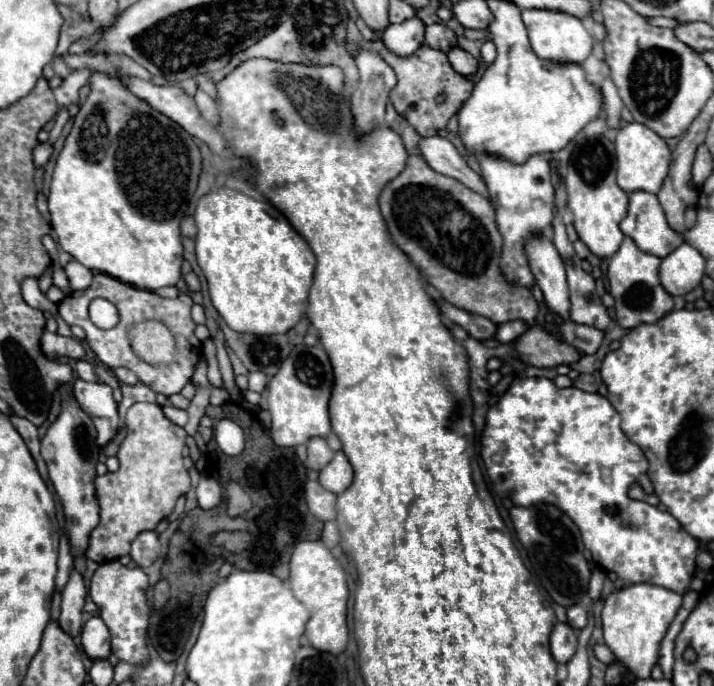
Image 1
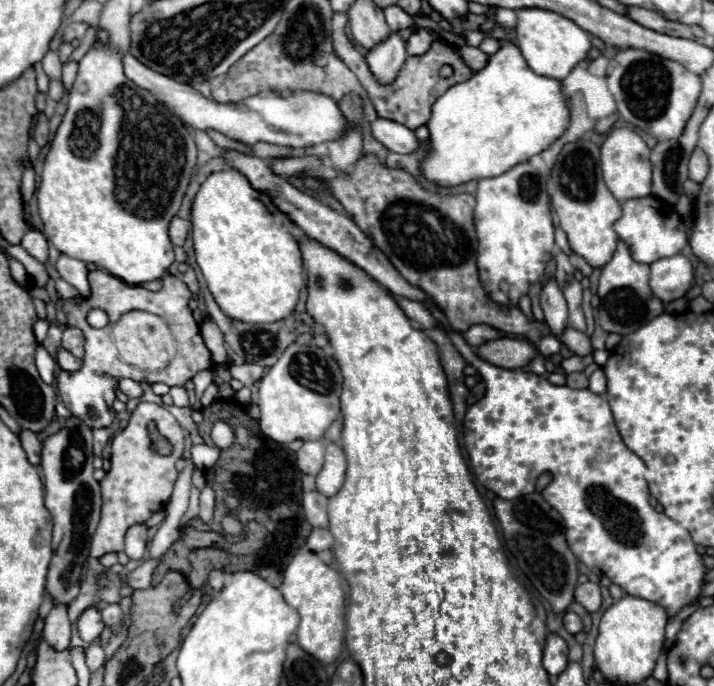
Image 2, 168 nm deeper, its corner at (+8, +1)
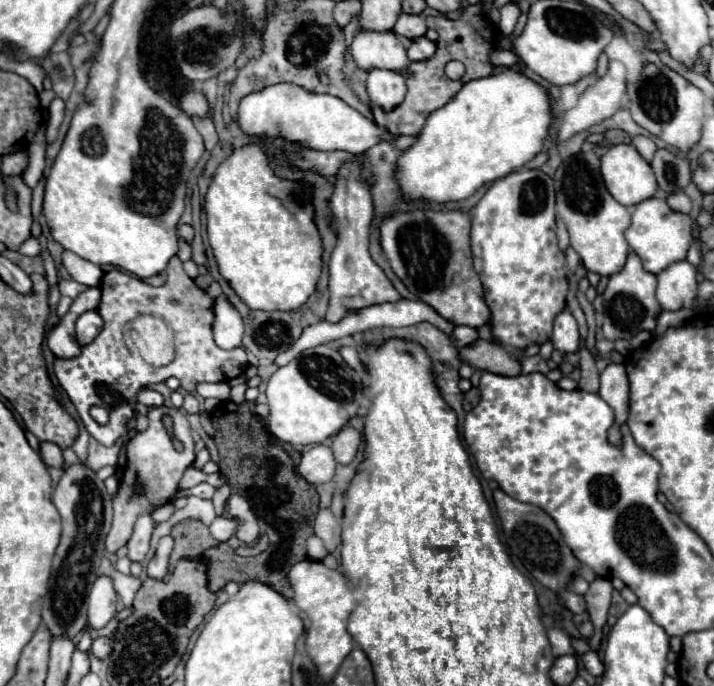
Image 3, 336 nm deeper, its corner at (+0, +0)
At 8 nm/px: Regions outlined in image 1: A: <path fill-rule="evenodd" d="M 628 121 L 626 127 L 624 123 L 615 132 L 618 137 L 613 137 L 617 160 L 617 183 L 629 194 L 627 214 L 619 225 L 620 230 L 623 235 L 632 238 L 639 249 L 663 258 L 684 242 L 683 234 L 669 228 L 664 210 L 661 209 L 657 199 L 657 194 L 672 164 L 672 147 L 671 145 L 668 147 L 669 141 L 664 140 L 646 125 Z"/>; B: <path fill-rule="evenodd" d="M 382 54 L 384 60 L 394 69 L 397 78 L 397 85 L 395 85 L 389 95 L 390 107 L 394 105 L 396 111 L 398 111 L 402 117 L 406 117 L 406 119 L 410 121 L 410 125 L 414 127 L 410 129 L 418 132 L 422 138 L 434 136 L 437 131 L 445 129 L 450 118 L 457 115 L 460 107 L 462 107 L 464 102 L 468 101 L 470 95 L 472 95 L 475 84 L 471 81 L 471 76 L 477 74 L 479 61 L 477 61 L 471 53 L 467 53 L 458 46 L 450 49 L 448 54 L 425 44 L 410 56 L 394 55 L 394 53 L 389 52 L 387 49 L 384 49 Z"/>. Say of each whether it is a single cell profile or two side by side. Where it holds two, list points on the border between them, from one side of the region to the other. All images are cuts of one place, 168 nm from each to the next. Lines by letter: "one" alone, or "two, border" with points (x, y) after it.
A: two, border (629, 194), (633, 190), (646, 190), (656, 194)
B: two, border (447, 54), (449, 64), (459, 74), (470, 78)

